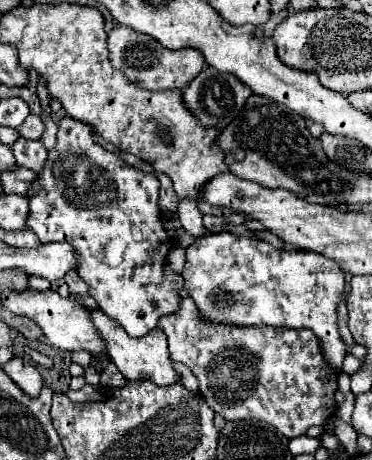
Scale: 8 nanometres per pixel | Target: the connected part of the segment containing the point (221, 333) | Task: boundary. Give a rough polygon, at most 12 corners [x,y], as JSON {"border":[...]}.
{"border":[[159,327],[227,421],[285,437],[335,415],[337,371],[307,329]]}

